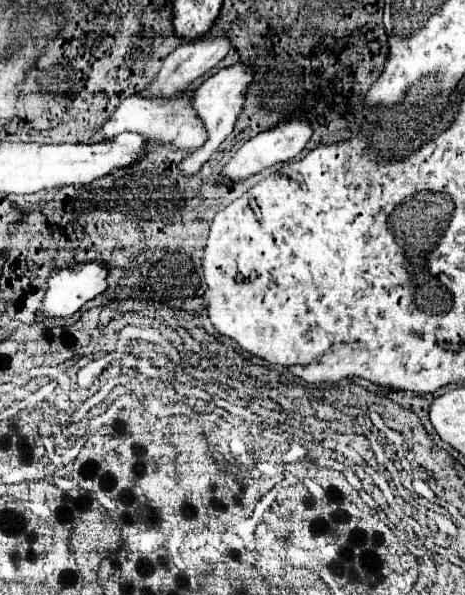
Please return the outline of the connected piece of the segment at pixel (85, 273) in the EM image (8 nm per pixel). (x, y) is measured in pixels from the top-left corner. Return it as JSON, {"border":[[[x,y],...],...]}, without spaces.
{"border":[[[99,261],[93,263],[79,263],[67,269],[61,269],[59,273],[55,273],[45,289],[45,295],[41,299],[41,313],[45,317],[57,319],[57,317],[69,317],[73,313],[77,313],[87,301],[91,301],[93,297],[97,297],[99,293],[103,293],[107,287],[107,269],[105,265],[101,265]]]}

